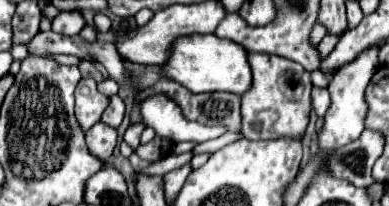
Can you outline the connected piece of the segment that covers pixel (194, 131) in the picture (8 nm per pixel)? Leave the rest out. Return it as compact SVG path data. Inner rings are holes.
M153 96L141 102L141 114L147 126L151 126L157 136L169 140L211 140L227 132L225 126L205 126L189 122L183 118L179 106L167 96Z

